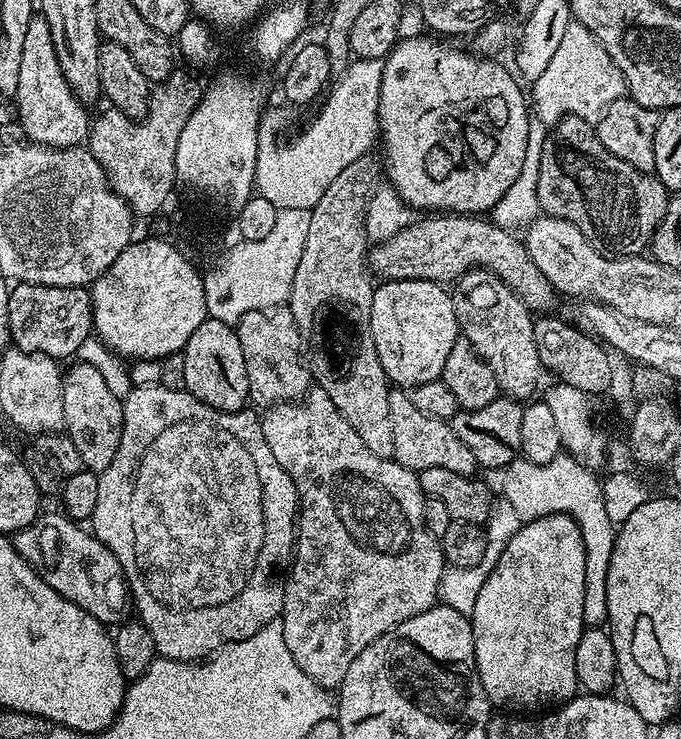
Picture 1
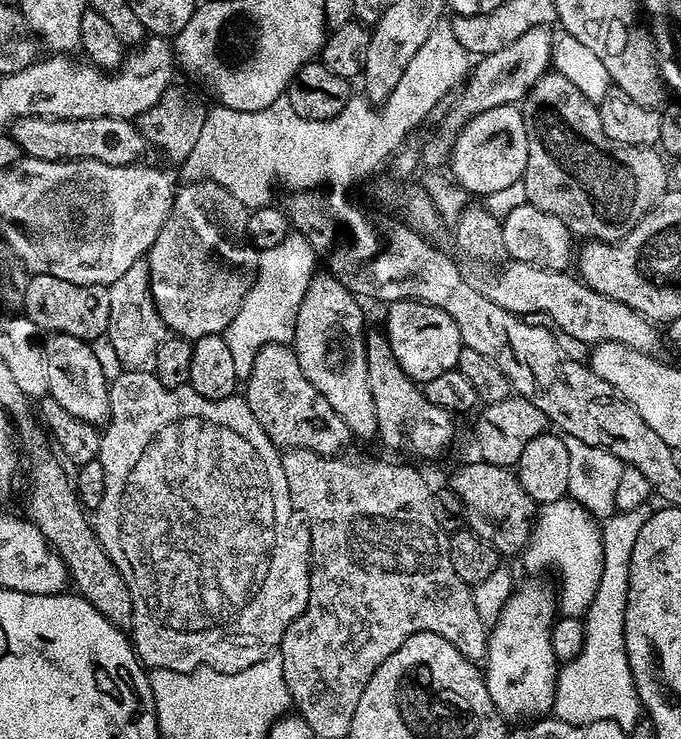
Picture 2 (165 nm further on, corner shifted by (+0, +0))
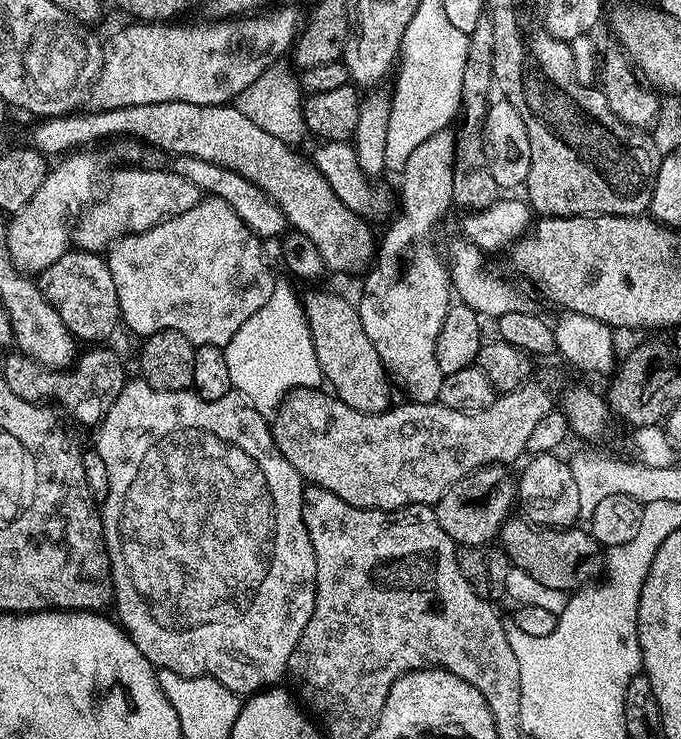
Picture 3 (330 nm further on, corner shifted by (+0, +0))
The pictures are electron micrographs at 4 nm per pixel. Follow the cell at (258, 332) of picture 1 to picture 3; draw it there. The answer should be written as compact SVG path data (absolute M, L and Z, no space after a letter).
M529 378L525 380L522 386L518 386L518 390L499 393L495 402L490 407L474 412L450 410L445 404L439 402L435 404L403 402L404 404L398 405L397 408L396 405L389 407L386 412L359 412L350 406L340 403L335 395L329 394L327 391L297 388L296 391L289 392L280 401L279 408L276 409L271 417L272 440L276 443L278 451L286 458L286 462L290 462L290 466L294 466L294 470L298 470L301 480L309 485L330 490L330 494L338 494L338 498L342 498L342 502L346 502L350 506L355 508L373 508L379 512L395 512L398 508L408 508L412 504L435 506L442 498L442 494L446 494L446 490L450 490L450 486L454 486L454 482L466 478L471 472L477 472L479 468L487 468L489 464L508 466L511 465L511 460L518 459L522 454L525 455L531 431L538 426L538 422L542 422L542 418L546 418L546 414L550 414L554 410L551 386L544 380L536 379Z

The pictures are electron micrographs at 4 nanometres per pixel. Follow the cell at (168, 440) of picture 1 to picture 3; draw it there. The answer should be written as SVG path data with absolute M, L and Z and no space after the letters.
M133 378L125 383L114 406L110 406L106 418L98 425L98 432L100 437L94 444L94 451L102 454L102 462L106 462L106 470L110 474L110 490L102 502L102 519L104 545L112 567L114 609L134 646L142 650L155 669L165 668L179 676L212 676L241 698L279 685L288 671L290 654L314 610L316 559L302 514L305 481L276 448L269 421L239 394L204 400L191 390L163 392L154 390L144 380Z

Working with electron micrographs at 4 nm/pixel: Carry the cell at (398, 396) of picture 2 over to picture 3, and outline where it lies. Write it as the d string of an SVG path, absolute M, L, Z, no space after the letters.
M316 292L308 297L305 295L302 303L318 366L336 399L359 412L388 411L390 377L378 358L378 350L374 350L370 338L366 338L366 330L362 330L359 307L353 301L351 304L332 292Z

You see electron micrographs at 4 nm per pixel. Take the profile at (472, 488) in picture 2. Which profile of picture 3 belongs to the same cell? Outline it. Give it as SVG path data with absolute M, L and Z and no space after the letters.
M509 518L500 527L498 544L508 556L508 563L511 567L522 569L526 574L530 574L530 578L542 582L542 586L550 586L550 590L562 590L569 594L575 593L577 590L591 585L597 579L595 576L601 575L604 567L605 553L602 551L602 546L593 538L591 531L584 529L583 532L580 526L537 528L536 525L529 524L523 518Z

